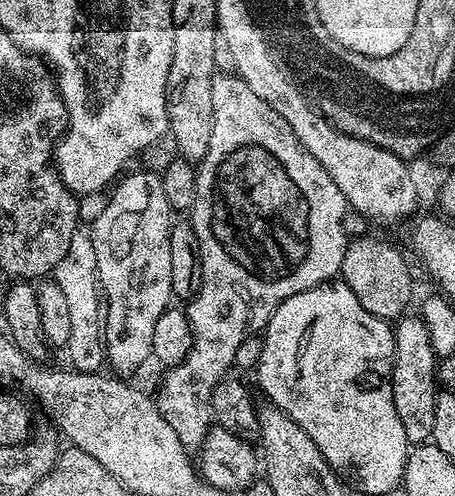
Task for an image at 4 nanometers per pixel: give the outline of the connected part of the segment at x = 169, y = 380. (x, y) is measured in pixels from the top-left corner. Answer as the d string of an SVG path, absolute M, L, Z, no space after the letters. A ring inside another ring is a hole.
M217 71L216 77L212 79L212 89L214 90L214 130L210 133L210 150L198 164L196 197L190 209L190 223L198 238L198 246L202 250L200 290L186 304L192 343L188 346L188 353L184 361L171 365L165 371L168 373L165 374L164 381L160 384L160 393L155 393L154 396L162 418L166 418L166 422L170 422L170 430L174 430L174 434L178 434L182 446L187 450L199 449L201 442L206 438L209 427L214 420L212 391L214 386L218 386L220 380L229 375L228 368L233 367L232 359L238 346L242 346L242 342L248 336L269 327L272 315L276 313L276 307L283 300L294 294L302 294L302 290L310 290L314 286L329 283L333 278L339 277L342 258L346 254L350 239L345 228L349 206L344 200L344 195L338 190L338 186L334 186L334 180L330 178L330 174L326 174L326 170L322 170L318 158L314 158L314 154L310 154L310 150L306 150L302 146L302 142L298 142L298 138L294 138L290 126L286 126L286 122L282 122L282 118L278 118L278 114L274 114L274 110L270 110L270 106L266 106L266 102L262 102L262 98L258 98L258 94L254 94L254 90L250 90L250 86L246 86L246 82L241 76L235 75L231 71Z

